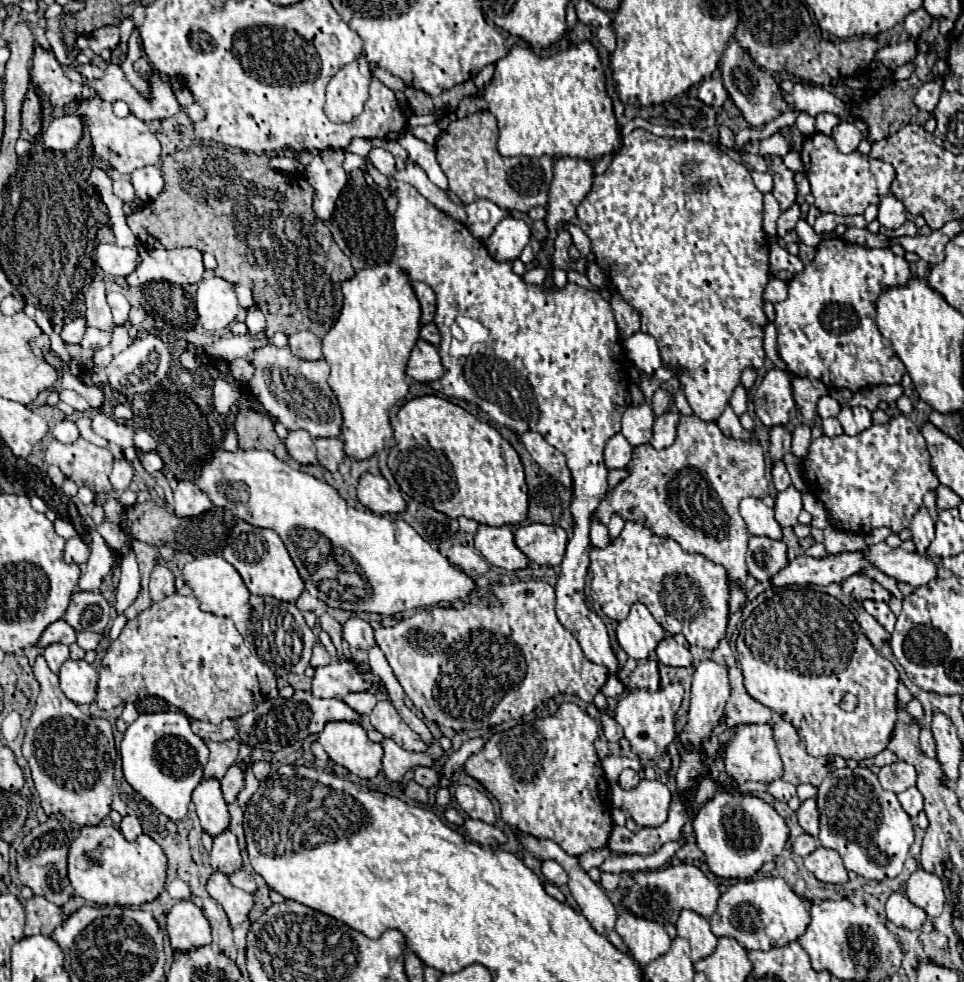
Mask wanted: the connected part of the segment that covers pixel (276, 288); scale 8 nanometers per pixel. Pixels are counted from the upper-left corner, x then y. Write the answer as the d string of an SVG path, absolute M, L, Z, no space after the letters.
M190 146L162 162L164 190L152 204L126 216L130 230L146 248L198 248L210 252L218 266L216 276L248 286L254 292L256 306L266 314L268 334L298 330L310 330L318 338L324 338L330 326L338 320L342 308L342 282L354 276L350 258L340 252L330 230L326 234L326 248L322 238L316 236L316 214L312 210L314 188L302 178L274 172L268 166L268 156L256 156L246 152L232 152L222 146Z

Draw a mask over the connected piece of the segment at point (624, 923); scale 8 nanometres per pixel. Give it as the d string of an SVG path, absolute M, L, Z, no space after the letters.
M622 910L618 914L616 932L622 936L624 944L630 948L640 966L660 958L664 952L668 952L672 942L664 930L664 924L636 916L630 910Z

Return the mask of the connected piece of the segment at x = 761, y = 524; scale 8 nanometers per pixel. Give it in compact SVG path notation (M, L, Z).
M744 498L740 502L740 514L748 526L748 532L754 536L768 536L782 540L782 530L774 520L774 510L766 506L760 498Z

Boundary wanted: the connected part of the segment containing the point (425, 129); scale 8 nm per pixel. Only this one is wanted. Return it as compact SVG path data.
M430 124L430 126L418 126L418 128L412 128L410 132L412 132L416 138L428 142L430 146L434 146L436 140L438 140L438 136L440 136L440 128L438 128L436 124Z

